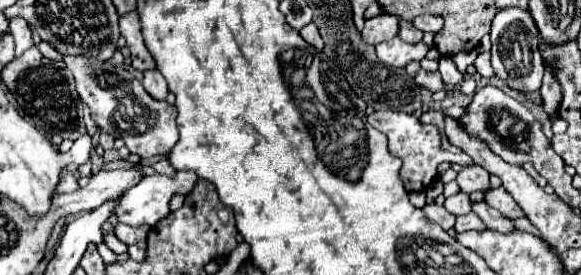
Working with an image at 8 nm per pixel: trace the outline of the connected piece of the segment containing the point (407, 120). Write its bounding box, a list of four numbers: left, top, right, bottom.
[367,110,469,192]

